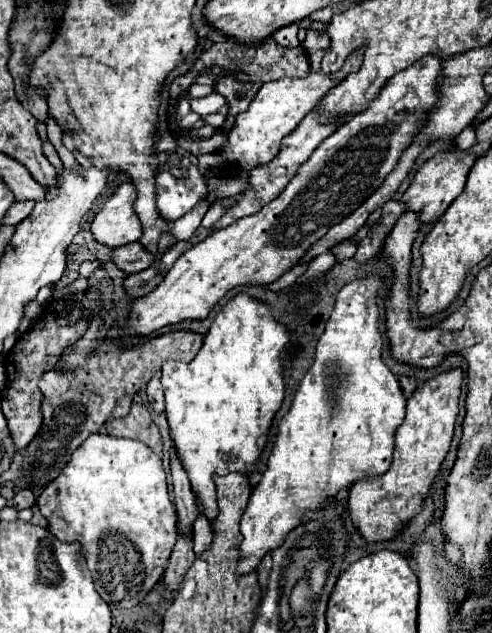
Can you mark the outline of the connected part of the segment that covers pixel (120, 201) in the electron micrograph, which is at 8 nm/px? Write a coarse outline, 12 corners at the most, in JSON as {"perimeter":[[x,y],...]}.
{"perimeter":[[124,182],[92,220],[96,242],[118,248],[140,240],[132,208],[134,184]]}

